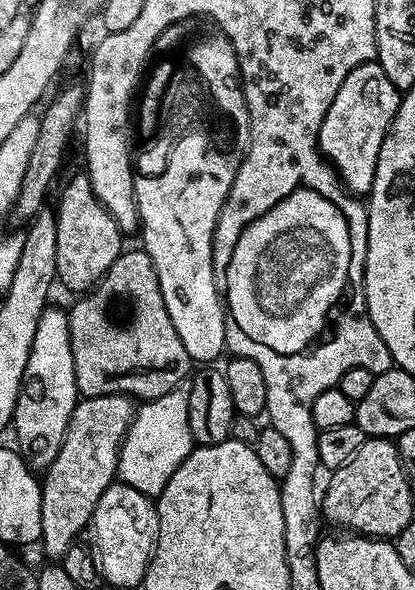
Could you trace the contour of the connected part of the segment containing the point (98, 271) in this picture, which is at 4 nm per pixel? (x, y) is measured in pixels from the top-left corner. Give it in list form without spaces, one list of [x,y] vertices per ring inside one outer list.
[[[78,171],[69,182],[61,189],[61,198],[57,201],[55,208],[57,226],[55,227],[55,263],[57,264],[57,281],[65,289],[70,289],[73,295],[80,295],[89,292],[102,275],[115,263],[115,259],[123,252],[123,234],[120,227],[111,219],[111,215],[99,203],[99,199],[93,194],[93,188],[88,176],[84,172]]]

